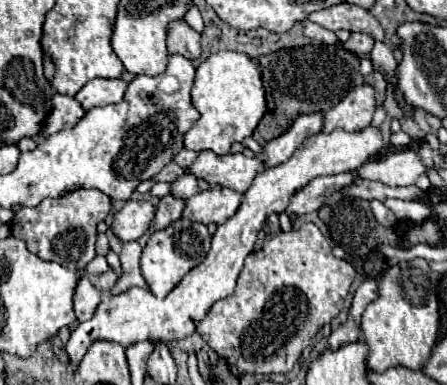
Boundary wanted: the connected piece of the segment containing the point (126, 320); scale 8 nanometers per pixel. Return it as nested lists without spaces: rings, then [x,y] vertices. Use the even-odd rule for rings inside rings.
[[[367,126],[359,132],[345,132],[345,130],[333,130],[329,134],[319,132],[307,138],[293,156],[275,166],[267,168],[253,180],[251,188],[245,192],[243,202],[235,216],[231,216],[225,224],[217,228],[211,240],[211,250],[207,258],[189,270],[183,280],[165,296],[157,298],[151,290],[143,288],[131,288],[117,296],[105,296],[103,302],[97,306],[91,320],[81,322],[69,342],[67,342],[67,354],[71,358],[71,364],[79,364],[89,346],[97,340],[111,340],[119,342],[123,346],[129,346],[133,342],[141,340],[181,340],[195,332],[197,324],[205,318],[207,310],[221,298],[227,298],[235,290],[235,280],[243,268],[245,258],[255,250],[257,234],[269,214],[281,214],[287,208],[289,196],[303,188],[309,180],[317,176],[329,176],[329,174],[341,174],[359,168],[363,162],[367,162],[371,156],[375,156],[383,148],[383,132],[377,126]]]

